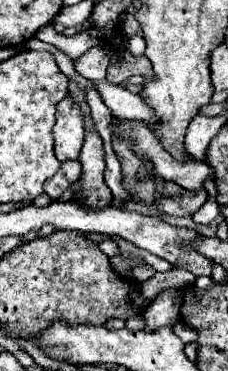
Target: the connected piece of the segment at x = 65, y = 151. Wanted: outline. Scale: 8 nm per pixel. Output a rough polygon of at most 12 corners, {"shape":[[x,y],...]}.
{"shape":[[71,93],[57,105],[53,127],[59,161],[77,159],[83,113]]}

